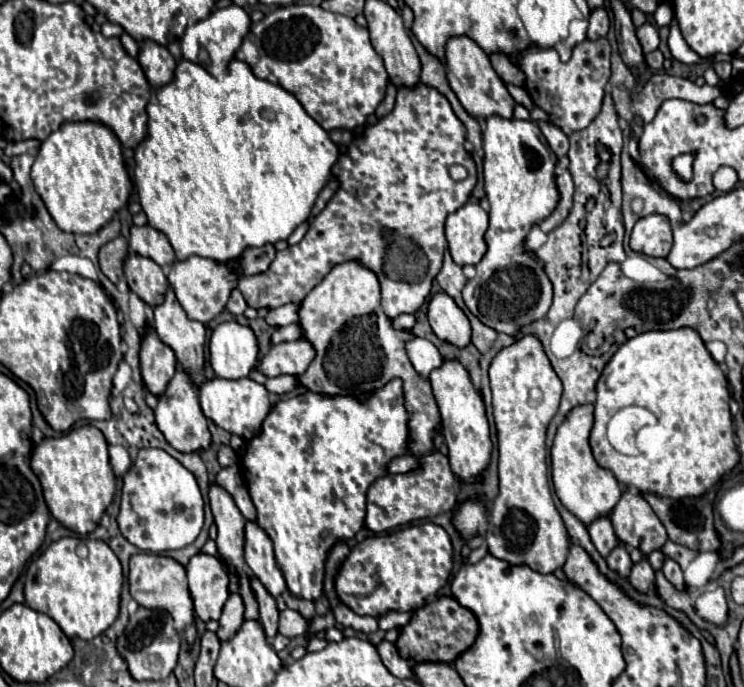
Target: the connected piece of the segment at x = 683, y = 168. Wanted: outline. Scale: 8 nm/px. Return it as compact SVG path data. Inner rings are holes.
M682 154L682 156L674 158L672 166L674 166L674 170L678 172L678 176L682 180L690 180L692 178L692 162L694 162L692 154Z

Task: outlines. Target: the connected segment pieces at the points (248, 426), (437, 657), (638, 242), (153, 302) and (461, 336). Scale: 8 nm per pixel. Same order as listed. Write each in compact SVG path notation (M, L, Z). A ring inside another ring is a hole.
M248 378L208 380L200 386L198 396L200 396L200 406L202 406L202 412L206 418L210 418L220 428L224 428L240 438L246 438L246 440L256 436L256 432L260 432L260 424L264 422L264 416L268 416L268 408L270 408L268 390L262 384L258 384L258 382L254 384L254 380L248 380Z
M438 596L434 602L424 604L412 612L412 618L402 626L396 640L396 648L402 658L414 662L454 662L462 652L466 652L478 636L476 616L458 604L452 596Z
M662 214L640 218L630 234L630 248L646 256L668 256L672 248L670 220Z
M130 252L124 264L124 274L130 290L148 306L158 306L164 300L164 292L168 290L168 280L162 268L140 254Z
M440 292L430 300L428 320L440 340L458 348L470 344L470 322L448 294Z

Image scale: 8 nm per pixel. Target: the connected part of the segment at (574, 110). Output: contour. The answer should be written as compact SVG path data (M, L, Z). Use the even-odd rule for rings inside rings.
M606 38L584 40L574 48L568 62L560 62L554 48L528 48L522 56L512 58L514 64L516 60L526 74L526 90L534 104L546 110L552 116L550 122L560 126L568 136L586 128L596 118L610 78L610 44Z

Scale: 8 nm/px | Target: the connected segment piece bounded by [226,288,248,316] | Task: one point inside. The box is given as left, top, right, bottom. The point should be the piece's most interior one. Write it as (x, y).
(236, 305)

